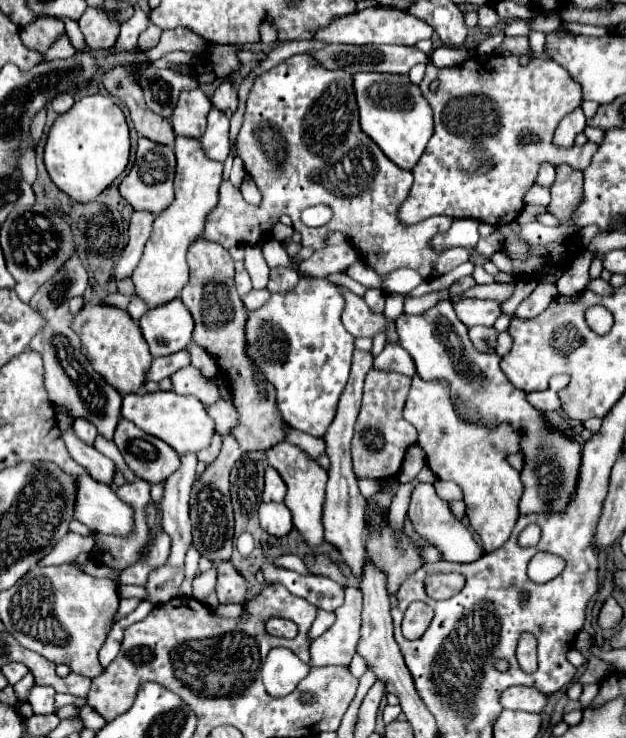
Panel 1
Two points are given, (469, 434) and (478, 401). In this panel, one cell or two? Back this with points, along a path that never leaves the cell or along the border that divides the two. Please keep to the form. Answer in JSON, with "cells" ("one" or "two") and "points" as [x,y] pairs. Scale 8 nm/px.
{"cells":"two","points":[[444,382],[448,386],[457,416],[465,422],[480,424],[491,430],[497,429],[497,426],[503,424],[513,427]]}

